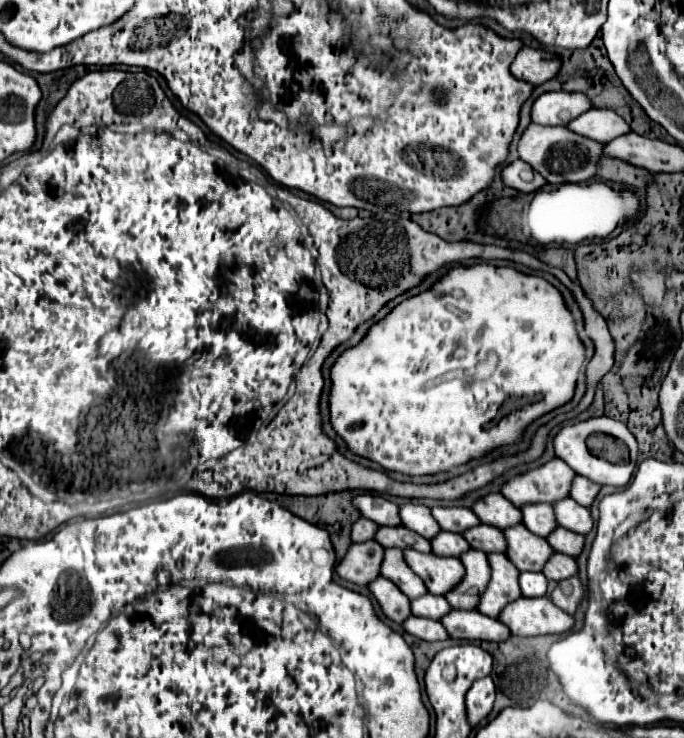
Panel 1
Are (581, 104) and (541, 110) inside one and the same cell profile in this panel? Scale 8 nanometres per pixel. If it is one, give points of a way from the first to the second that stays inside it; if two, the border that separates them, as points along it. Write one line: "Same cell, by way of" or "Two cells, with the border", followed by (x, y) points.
Same cell, by way of (561, 103)

